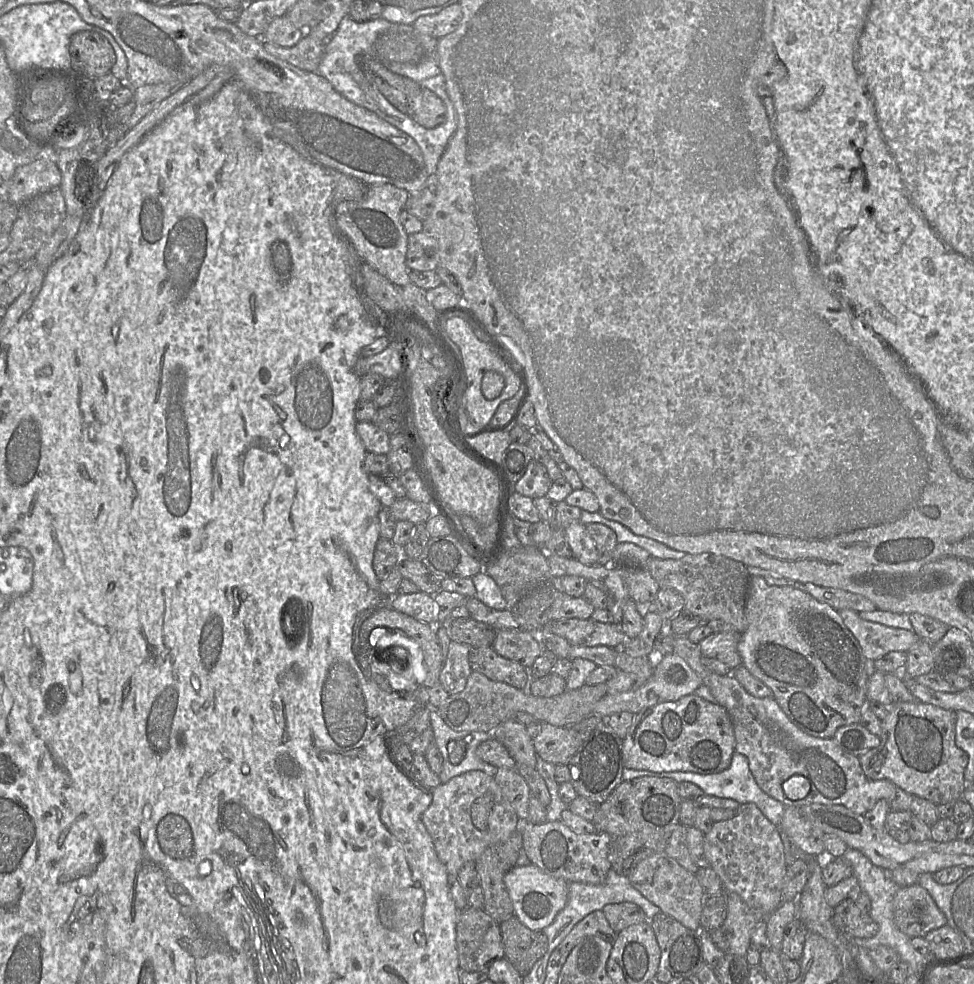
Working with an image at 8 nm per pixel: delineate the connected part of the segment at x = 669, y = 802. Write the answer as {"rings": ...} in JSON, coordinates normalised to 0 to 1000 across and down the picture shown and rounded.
{"rings":[[[661,789],[639,794],[630,804],[619,814],[607,834],[613,846],[621,846],[626,850],[625,876],[627,882],[636,889],[645,890],[656,876],[671,868],[682,866],[686,855],[698,837],[697,796],[685,790]]]}

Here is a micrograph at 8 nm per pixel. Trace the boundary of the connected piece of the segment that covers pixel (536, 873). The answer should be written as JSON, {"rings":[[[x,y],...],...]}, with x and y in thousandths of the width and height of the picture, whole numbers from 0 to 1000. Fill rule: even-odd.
{"rings":[[[548,878],[527,881],[516,894],[528,922],[528,931],[545,945],[557,945],[581,920],[584,896],[561,888]]]}

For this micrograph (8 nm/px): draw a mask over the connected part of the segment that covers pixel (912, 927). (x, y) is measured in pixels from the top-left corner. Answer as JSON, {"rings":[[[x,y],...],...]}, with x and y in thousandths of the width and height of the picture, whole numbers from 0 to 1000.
{"rings":[[[943,897],[924,901],[917,915],[917,927],[921,942],[935,954],[972,939],[957,911]]]}

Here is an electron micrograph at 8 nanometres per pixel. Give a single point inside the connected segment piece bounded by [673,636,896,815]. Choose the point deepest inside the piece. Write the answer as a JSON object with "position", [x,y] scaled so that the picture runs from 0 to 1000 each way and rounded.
{"position":[812,778]}

